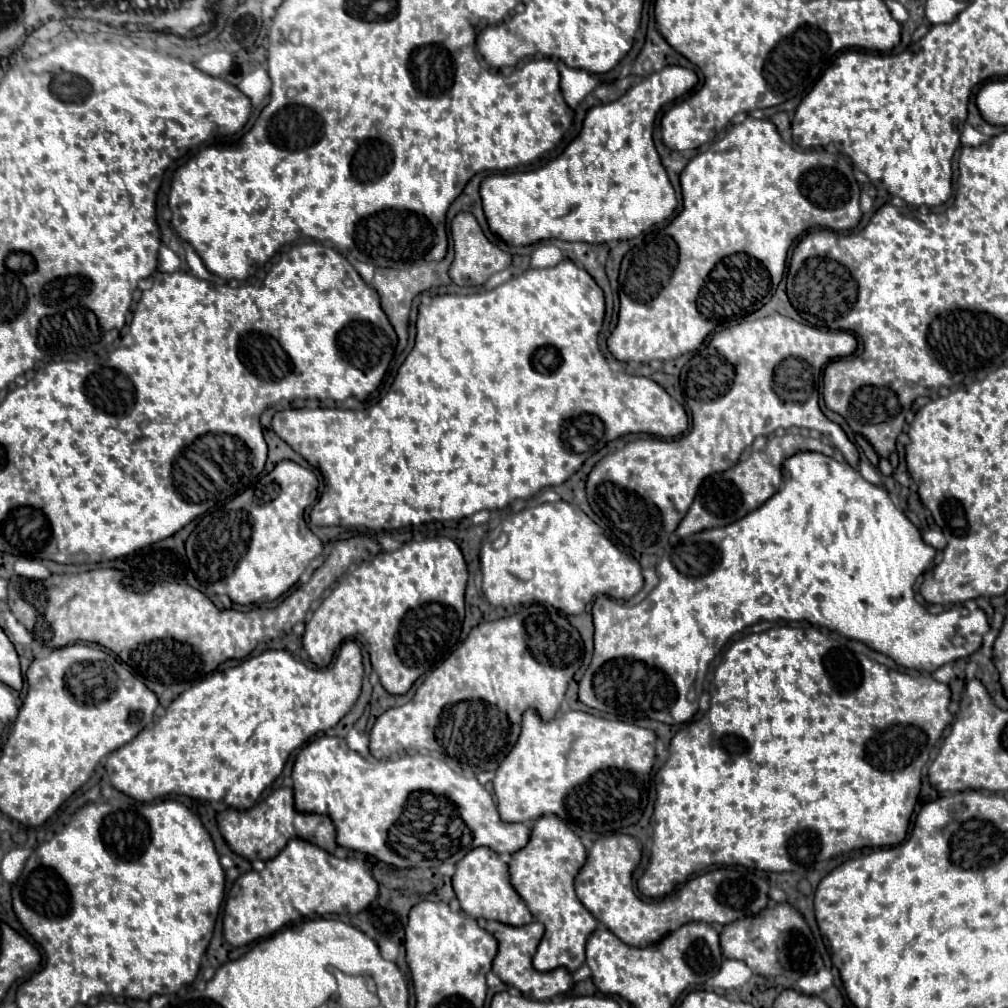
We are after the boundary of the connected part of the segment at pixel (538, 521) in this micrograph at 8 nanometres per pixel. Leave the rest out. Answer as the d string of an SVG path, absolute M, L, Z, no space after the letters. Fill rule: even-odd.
M550 487L529 500L516 500L511 505L511 513L501 521L485 539L481 547L481 577L483 595L493 607L515 607L527 603L547 603L567 615L583 613L585 605L597 595L609 595L613 599L631 599L643 589L641 567L635 558L617 549L603 529L591 521L577 505L567 503L561 495ZM499 533L507 533L507 543L501 549L493 547L493 539Z

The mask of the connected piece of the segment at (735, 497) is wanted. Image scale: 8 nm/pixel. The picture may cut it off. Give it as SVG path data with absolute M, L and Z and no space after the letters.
M801 435L771 437L767 441L765 451L753 451L749 459L739 461L735 467L707 477L675 533L679 537L689 537L691 533L699 533L703 529L729 525L731 521L739 521L739 517L745 517L747 513L755 511L759 505L763 505L763 501L771 499L779 491L783 483L783 475L781 475L783 461L801 451L819 451L825 453L827 457L833 457L833 447L823 445L819 439L813 437L801 437Z

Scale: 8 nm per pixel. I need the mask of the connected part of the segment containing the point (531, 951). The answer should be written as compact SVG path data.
M485 921L485 929L499 941L499 953L493 959L493 973L507 985L517 987L525 997L531 999L553 999L561 993L565 993L573 983L571 983L571 973L567 969L555 969L549 973L539 973L533 969L531 959L537 950L537 947L544 935L545 929L541 923L533 921L529 925L521 925L521 927L513 927L513 925L505 925L499 921Z

